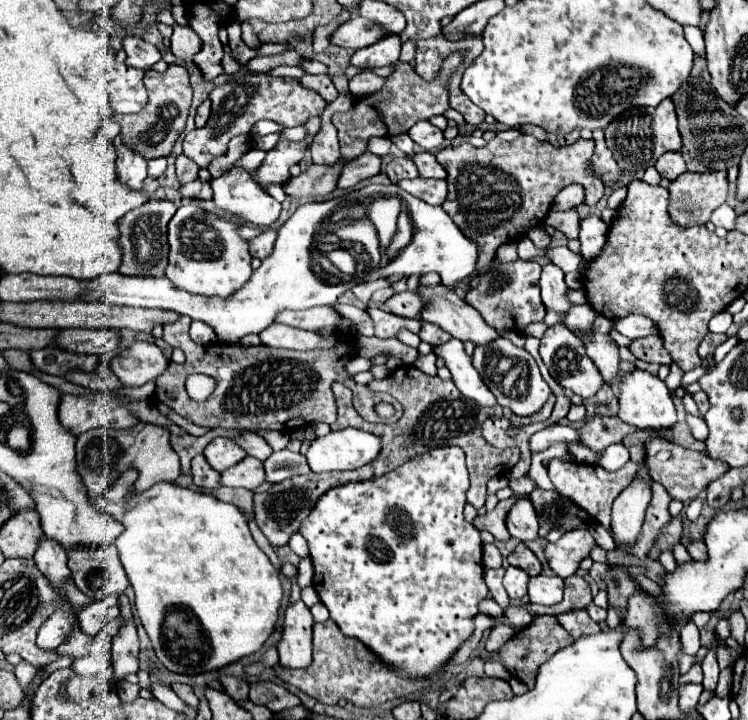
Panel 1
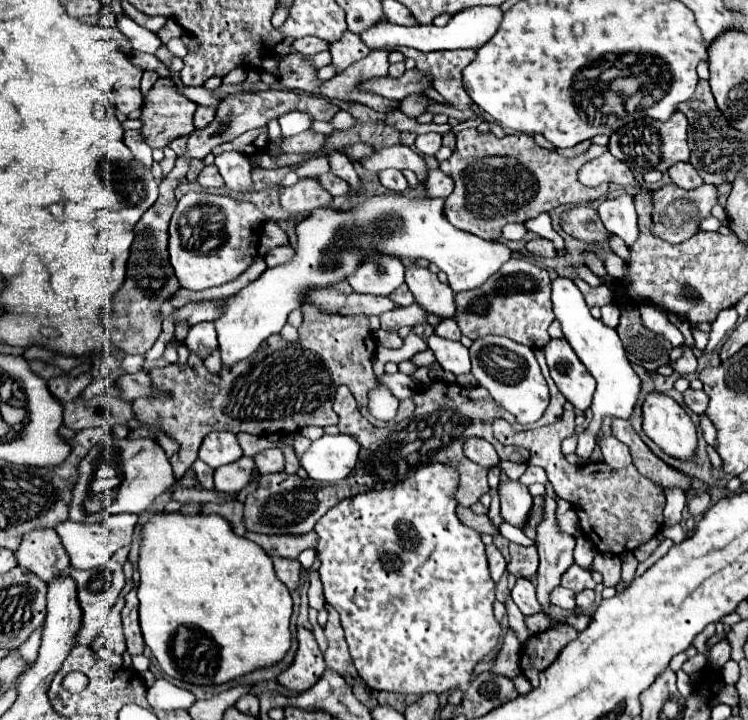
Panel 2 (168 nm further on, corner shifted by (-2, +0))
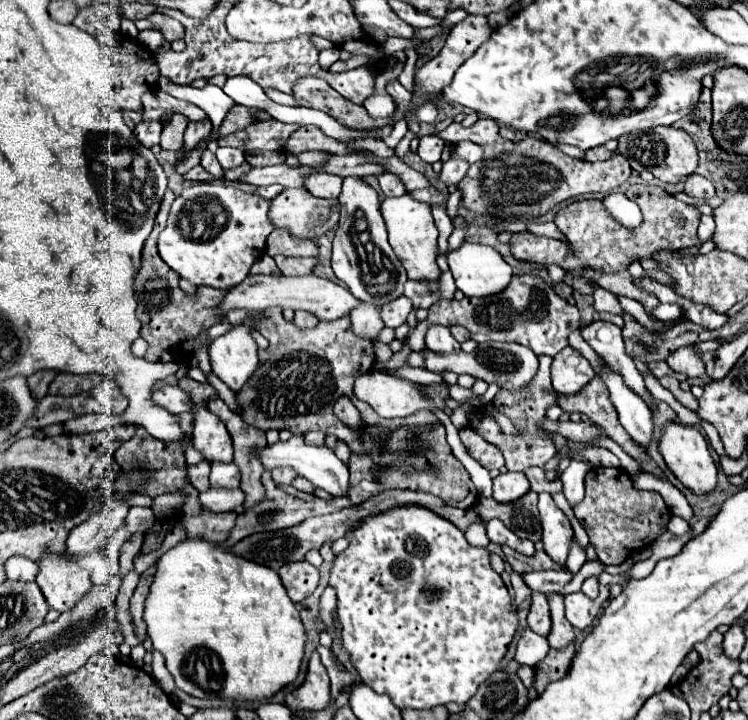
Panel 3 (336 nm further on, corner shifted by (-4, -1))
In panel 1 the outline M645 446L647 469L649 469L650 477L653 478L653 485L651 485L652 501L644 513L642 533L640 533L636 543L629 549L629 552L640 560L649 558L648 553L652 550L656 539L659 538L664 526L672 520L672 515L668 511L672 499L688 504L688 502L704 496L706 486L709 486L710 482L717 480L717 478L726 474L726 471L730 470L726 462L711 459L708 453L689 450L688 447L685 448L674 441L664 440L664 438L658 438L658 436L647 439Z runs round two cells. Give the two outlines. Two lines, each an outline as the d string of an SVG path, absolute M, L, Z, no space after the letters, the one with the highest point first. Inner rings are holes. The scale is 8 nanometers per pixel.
M658 436L647 439L645 446L647 469L653 482L661 484L673 500L679 500L684 504L704 496L706 486L730 470L726 462L711 459L708 453L689 450L688 447L685 448L674 441L664 440Z
M653 482L652 501L644 513L644 524L642 533L636 540L636 543L629 549L629 552L640 560L646 560L648 553L652 550L656 539L659 538L664 526L672 520L672 515L668 511L672 497L661 484Z

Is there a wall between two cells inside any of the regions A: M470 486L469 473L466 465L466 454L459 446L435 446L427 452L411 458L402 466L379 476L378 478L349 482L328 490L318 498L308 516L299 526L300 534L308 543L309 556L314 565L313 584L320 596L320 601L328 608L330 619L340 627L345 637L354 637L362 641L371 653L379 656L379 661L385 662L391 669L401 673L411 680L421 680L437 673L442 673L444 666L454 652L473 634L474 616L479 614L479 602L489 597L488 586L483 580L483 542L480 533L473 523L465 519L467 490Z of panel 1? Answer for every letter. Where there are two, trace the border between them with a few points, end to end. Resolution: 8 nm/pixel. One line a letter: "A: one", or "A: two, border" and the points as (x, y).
A: one

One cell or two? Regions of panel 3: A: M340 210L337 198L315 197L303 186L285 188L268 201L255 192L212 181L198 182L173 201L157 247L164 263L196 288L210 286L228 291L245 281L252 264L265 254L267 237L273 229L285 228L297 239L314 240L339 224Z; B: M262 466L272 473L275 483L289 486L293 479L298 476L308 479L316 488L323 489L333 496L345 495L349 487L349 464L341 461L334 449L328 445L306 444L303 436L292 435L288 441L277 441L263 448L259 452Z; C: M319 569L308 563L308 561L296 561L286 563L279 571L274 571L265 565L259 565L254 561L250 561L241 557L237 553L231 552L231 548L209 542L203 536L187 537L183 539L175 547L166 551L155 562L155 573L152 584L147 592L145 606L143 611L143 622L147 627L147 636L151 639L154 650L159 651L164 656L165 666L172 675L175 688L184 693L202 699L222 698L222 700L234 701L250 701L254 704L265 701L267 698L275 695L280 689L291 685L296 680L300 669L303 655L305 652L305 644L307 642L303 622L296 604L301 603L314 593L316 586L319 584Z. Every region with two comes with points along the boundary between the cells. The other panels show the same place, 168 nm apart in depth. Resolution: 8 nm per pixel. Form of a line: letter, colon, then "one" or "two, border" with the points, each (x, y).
A: two, border (270, 201), (268, 215), (274, 228)
B: two, border (269, 470), (277, 466), (289, 466), (297, 474)
C: two, border (277, 571), (278, 578), (287, 596), (295, 604)

